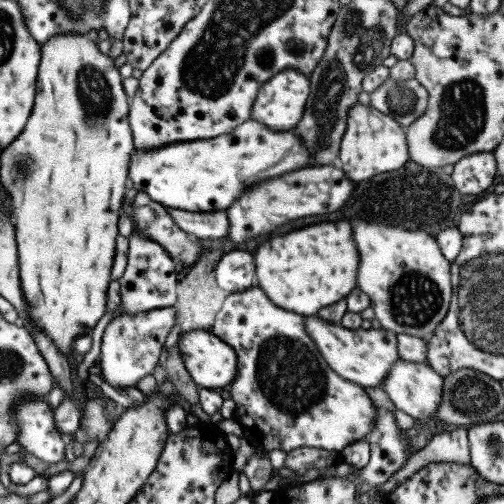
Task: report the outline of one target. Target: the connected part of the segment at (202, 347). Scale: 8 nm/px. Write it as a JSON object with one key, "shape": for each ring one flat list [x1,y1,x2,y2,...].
{"shape":[[197,328,183,332,179,336,178,346,180,347,182,358,190,373,193,382,203,388,224,389,224,386,232,385,239,371,238,357,236,351,218,338,211,331,204,331]]}

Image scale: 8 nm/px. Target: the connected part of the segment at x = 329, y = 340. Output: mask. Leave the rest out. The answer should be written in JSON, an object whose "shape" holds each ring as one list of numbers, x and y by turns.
{"shape":[[317,315,306,316,305,325,308,334,312,337,328,366,345,380,361,386,363,389,368,386,382,385,384,377,388,376,389,370,399,359,397,334,382,327,379,329,360,327,350,330,339,323,326,322]]}

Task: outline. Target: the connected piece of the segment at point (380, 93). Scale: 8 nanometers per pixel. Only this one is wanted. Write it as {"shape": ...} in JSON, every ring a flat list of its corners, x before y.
{"shape":[[389,76,387,81,381,84,380,88,370,93,370,95,370,105,372,105,372,108,392,117,404,128,410,126,417,118,420,118,428,108,428,91,414,77,410,80,394,80]]}

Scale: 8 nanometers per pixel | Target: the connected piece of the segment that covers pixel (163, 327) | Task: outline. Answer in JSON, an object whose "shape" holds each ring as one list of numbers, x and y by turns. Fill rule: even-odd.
{"shape":[[155,308,131,315,122,313,113,318,106,326,101,340,100,370,106,384,122,390,136,388,139,380,152,374,158,365,158,358,170,330,177,319,177,308]]}

